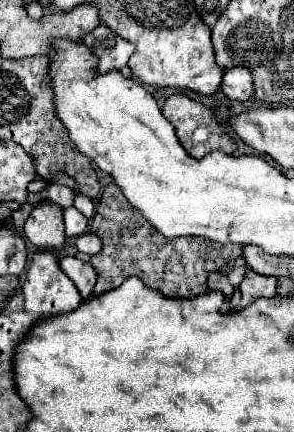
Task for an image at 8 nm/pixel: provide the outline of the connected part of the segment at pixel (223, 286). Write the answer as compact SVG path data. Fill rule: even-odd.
M212 272L212 274L210 274L210 280L218 280L218 282L216 282L218 286L212 286L214 290L218 290L218 292L226 294L226 297L232 296L232 292L234 292L234 286L228 282L226 274L222 274L222 272Z

